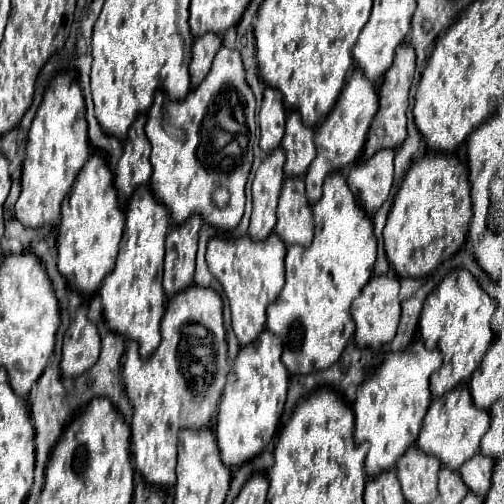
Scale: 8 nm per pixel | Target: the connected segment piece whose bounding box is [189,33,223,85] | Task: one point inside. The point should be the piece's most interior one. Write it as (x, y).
(205, 47)

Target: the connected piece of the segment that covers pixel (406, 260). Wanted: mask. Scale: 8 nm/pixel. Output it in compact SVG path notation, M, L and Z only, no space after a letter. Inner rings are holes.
M427 153L425 157L411 163L409 171L403 177L403 183L395 195L393 207L383 229L387 259L395 267L399 277L425 277L429 275L443 259L451 257L461 249L467 239L467 227L471 219L471 197L469 197L469 173L467 167L455 157L445 153Z

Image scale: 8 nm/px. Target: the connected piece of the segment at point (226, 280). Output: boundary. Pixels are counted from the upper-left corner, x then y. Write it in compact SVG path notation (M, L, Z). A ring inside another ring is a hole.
M271 233L271 237L263 241L253 241L251 237L239 237L239 239L219 239L213 237L207 243L207 267L211 275L223 285L225 295L231 305L231 319L233 319L233 331L241 345L251 343L263 329L265 329L265 309L267 305L279 295L283 283L285 283L285 251L283 239L277 233Z

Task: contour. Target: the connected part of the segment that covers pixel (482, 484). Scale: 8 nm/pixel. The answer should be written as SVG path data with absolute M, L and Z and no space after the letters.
M475 453L475 457L471 457L471 461L465 461L459 469L461 479L473 493L477 493L477 497L485 497L485 491L491 487L491 473L493 459L481 453Z

